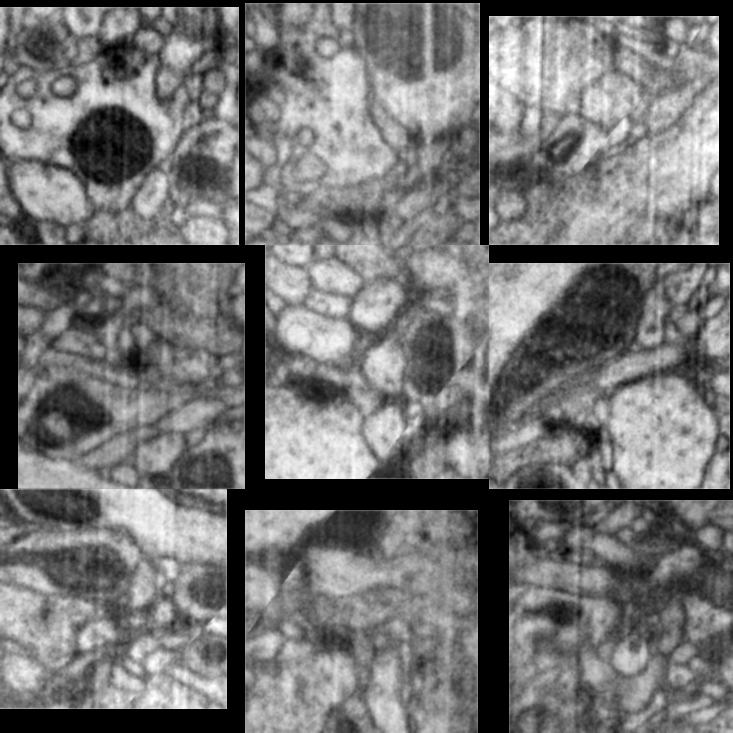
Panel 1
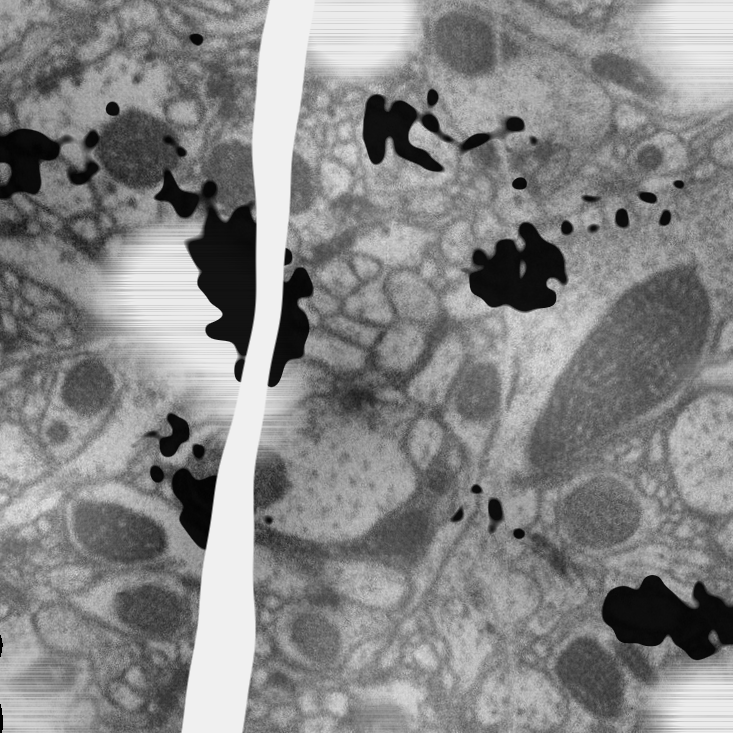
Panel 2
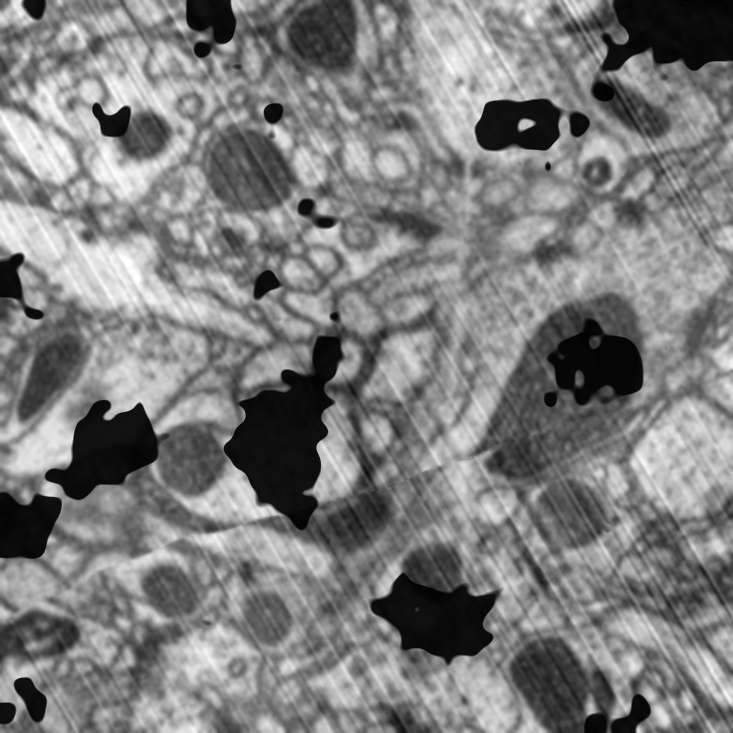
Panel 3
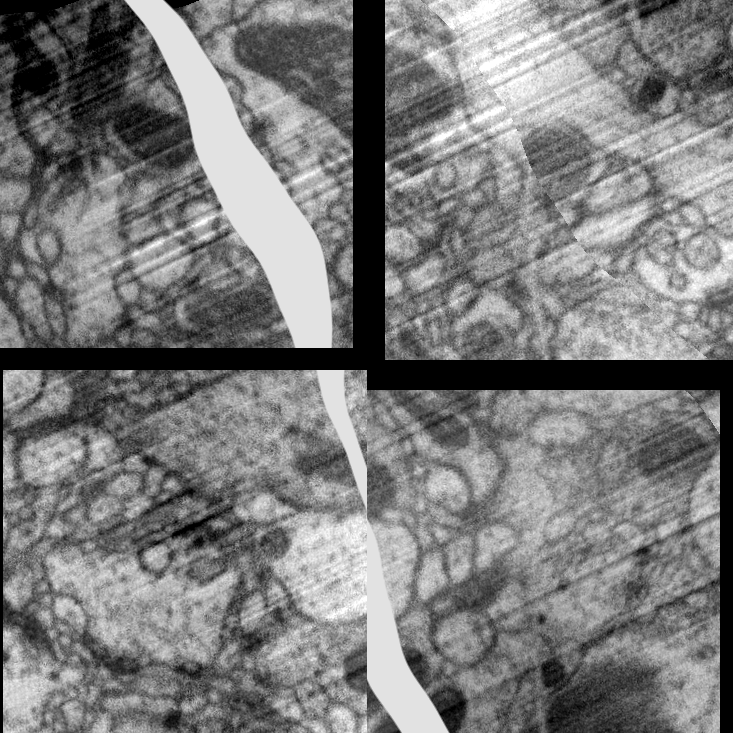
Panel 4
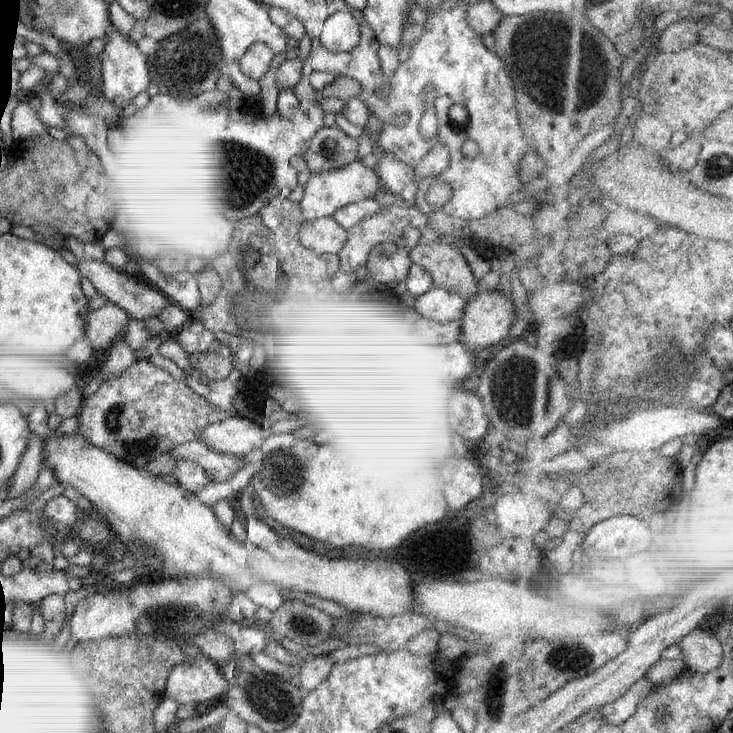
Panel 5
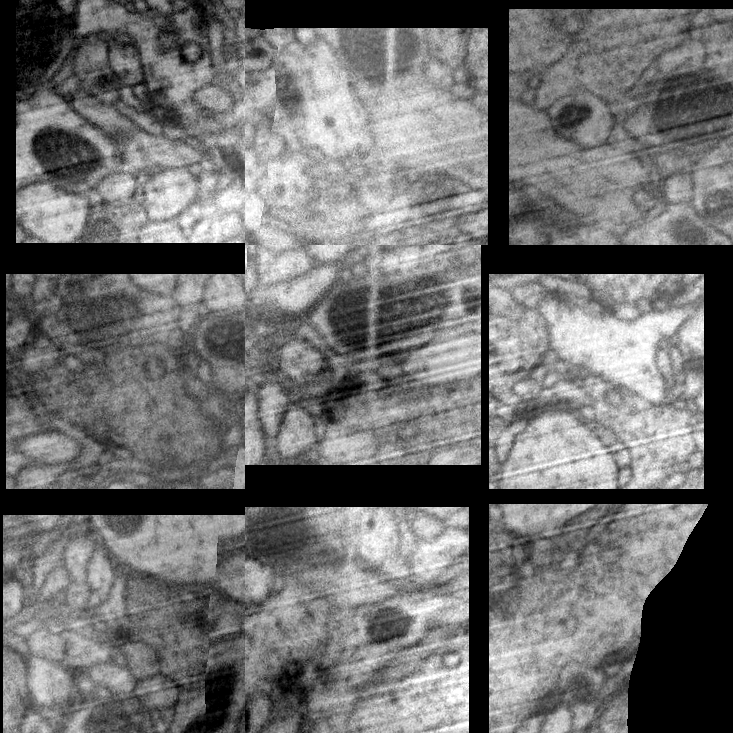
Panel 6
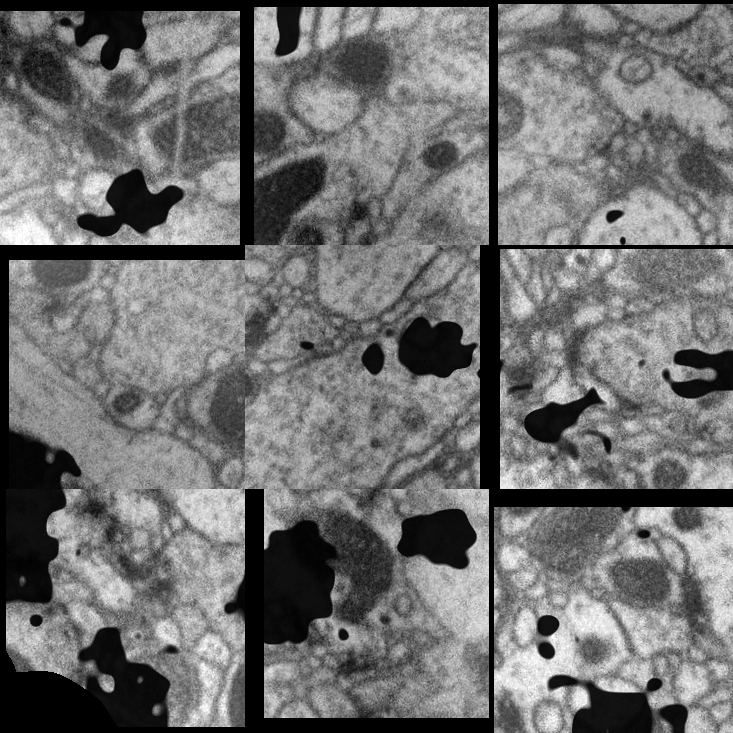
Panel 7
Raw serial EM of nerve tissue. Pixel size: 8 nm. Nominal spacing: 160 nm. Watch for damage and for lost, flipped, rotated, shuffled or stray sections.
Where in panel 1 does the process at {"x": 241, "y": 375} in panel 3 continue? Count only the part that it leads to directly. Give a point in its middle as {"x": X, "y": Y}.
{"x": 198, "y": 413}

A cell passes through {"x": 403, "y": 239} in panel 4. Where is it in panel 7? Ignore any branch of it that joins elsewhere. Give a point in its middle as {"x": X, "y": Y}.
{"x": 331, "y": 704}

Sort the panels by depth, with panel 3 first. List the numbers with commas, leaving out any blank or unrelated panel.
3, 2, 1, 5, 6, 7, 4

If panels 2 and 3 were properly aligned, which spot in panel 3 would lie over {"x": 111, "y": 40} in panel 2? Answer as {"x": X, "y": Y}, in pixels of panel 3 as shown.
{"x": 136, "y": 23}

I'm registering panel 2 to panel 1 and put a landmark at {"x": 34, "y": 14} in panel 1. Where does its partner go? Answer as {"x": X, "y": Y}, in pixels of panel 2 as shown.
{"x": 55, "y": 18}

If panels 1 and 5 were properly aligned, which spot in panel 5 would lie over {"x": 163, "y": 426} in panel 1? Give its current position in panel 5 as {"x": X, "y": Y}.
{"x": 240, "y": 441}

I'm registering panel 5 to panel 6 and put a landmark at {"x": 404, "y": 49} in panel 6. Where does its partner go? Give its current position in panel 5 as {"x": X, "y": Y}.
{"x": 586, "y": 67}

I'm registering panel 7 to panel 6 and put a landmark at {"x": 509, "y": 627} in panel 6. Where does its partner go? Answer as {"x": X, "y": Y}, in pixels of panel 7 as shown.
{"x": 319, "y": 406}

